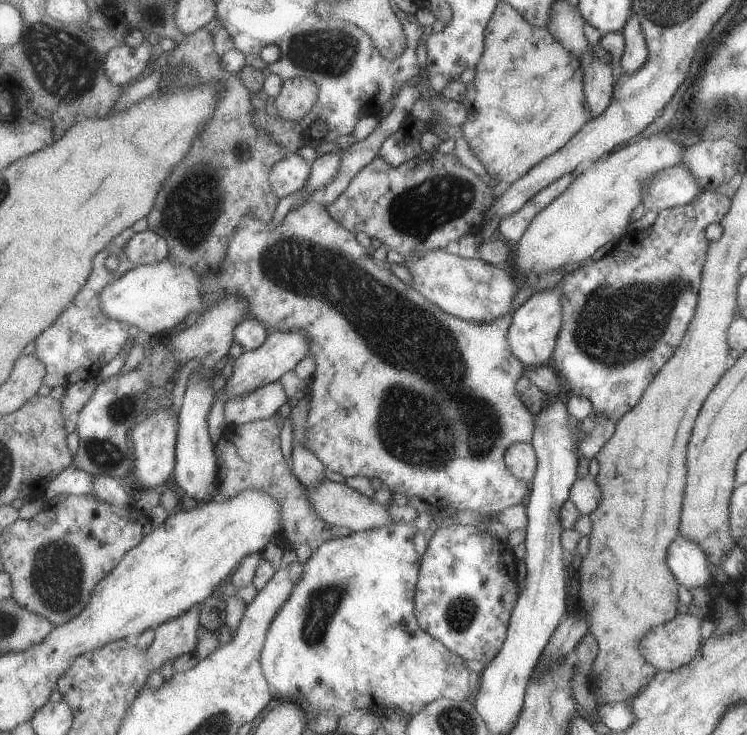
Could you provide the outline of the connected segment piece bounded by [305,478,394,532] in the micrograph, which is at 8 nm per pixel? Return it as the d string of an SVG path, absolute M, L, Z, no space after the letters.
M323 478L321 486L317 486L313 490L309 490L309 488L305 488L305 490L307 490L309 502L315 508L315 512L318 512L325 519L325 522L329 522L329 524L347 527L353 532L363 532L363 530L387 526L387 524L394 522L393 518L390 518L389 512L387 512L387 507L371 502L371 497L349 488L345 483L333 482Z

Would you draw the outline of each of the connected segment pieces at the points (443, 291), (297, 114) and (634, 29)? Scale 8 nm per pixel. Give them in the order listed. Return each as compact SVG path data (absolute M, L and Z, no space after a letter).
M445 249L427 251L425 256L417 256L417 253L403 255L403 266L412 279L410 287L443 312L471 322L493 322L511 312L511 302L517 292L512 266L495 268L479 259L464 259Z
M309 78L285 80L274 103L277 117L293 122L303 119L319 100L319 86Z
M635 12L629 14L627 22L624 22L621 28L621 34L623 34L624 51L618 60L619 66L625 74L631 74L643 66L648 56L643 30Z

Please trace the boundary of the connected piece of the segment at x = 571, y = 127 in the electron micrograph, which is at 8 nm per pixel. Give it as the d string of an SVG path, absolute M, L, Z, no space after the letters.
M498 2L495 5L493 14L491 14L491 18L489 18L489 22L485 26L483 52L481 52L481 56L479 56L479 60L477 60L477 64L474 66L474 80L472 80L471 85L466 86L464 98L460 103L465 108L466 120L458 127L461 130L461 134L463 134L465 142L468 143L469 150L484 165L484 169L489 174L491 181L503 181L508 184L521 178L534 164L537 164L540 160L543 160L543 158L553 154L553 152L559 150L564 144L567 144L569 139L588 121L588 105L586 104L585 93L583 92L583 77L579 60L573 54L569 54L547 32L547 28L543 26L531 26L531 24L521 18L521 15L512 6L505 4L505 2Z

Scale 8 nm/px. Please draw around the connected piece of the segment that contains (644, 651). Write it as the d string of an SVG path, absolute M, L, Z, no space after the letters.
M677 614L639 640L639 654L657 671L676 671L695 656L700 644L701 619Z

